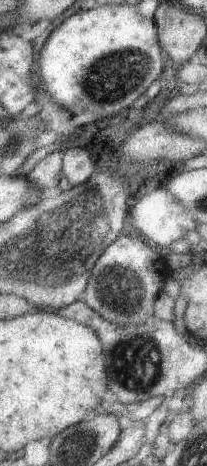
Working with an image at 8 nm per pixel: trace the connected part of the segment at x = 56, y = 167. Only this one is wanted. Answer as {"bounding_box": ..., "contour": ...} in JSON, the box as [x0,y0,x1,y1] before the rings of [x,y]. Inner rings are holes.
{"bounding_box":[26,149,65,193],"contour":[[[65,149],[56,150],[41,160],[36,167],[26,176],[37,188],[43,188],[46,193],[57,191],[59,180],[64,176],[63,166]]]}

